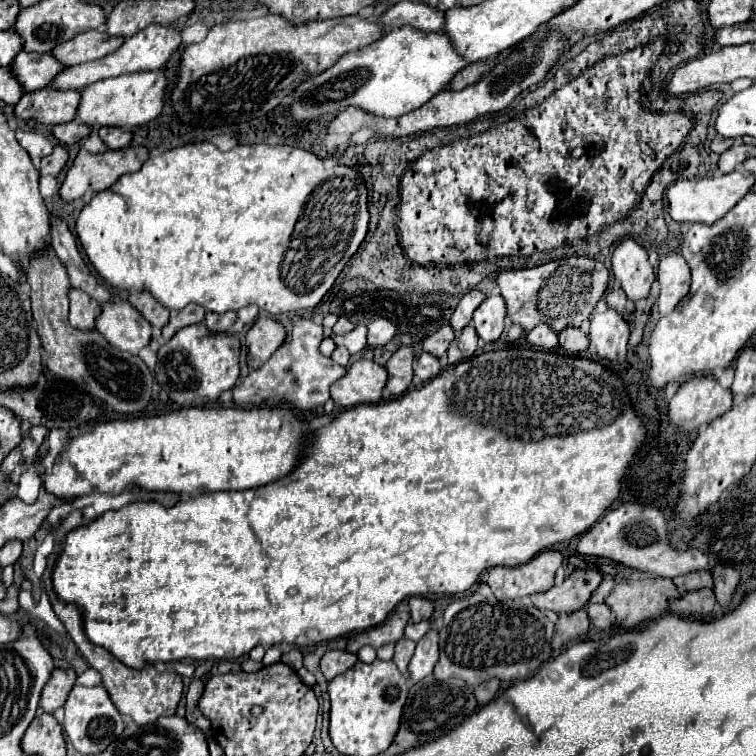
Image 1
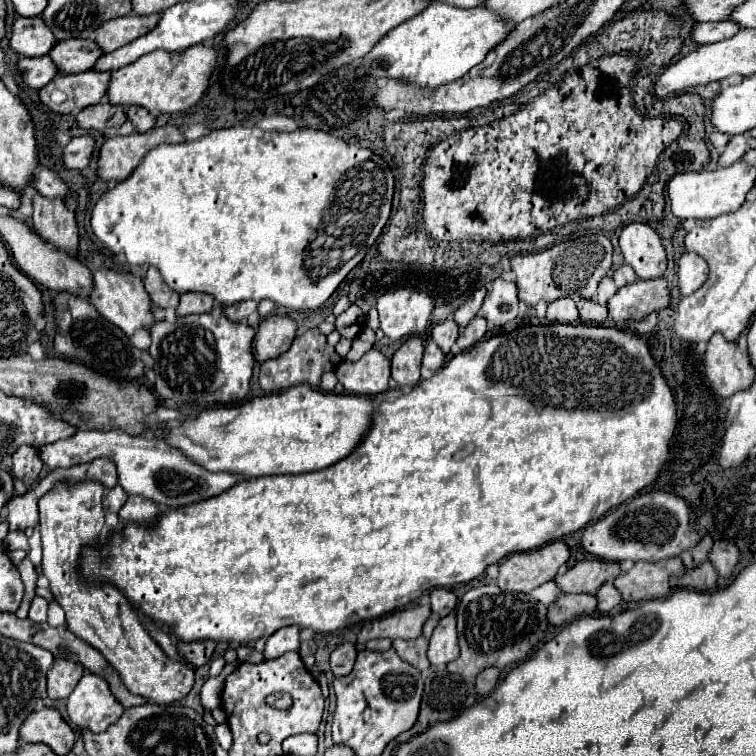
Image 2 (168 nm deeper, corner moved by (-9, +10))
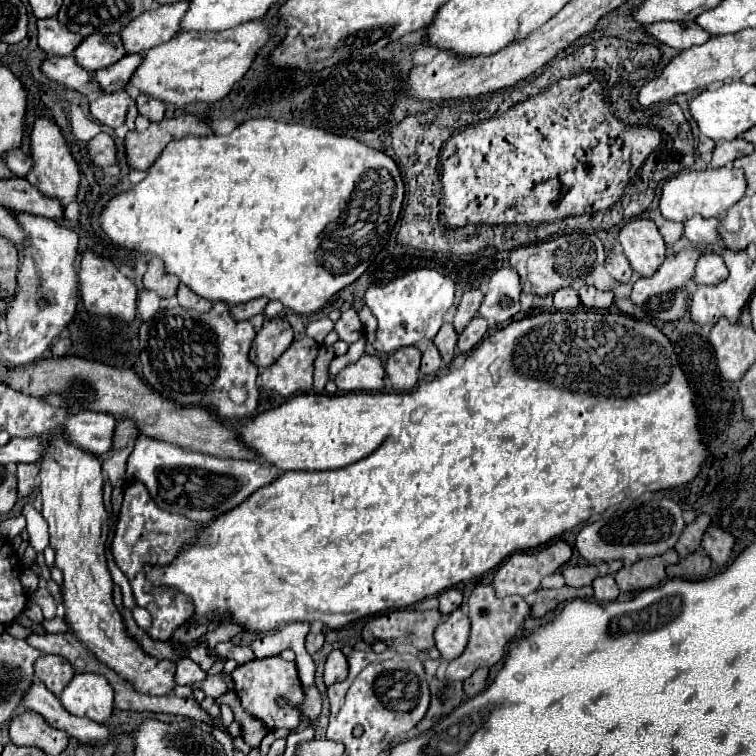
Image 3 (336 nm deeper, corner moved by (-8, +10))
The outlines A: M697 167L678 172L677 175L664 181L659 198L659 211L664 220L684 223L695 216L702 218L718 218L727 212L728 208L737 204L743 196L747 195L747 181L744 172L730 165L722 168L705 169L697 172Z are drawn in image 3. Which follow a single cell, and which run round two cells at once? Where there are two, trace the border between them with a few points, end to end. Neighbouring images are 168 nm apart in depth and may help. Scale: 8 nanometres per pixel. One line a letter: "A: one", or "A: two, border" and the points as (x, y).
A: one

